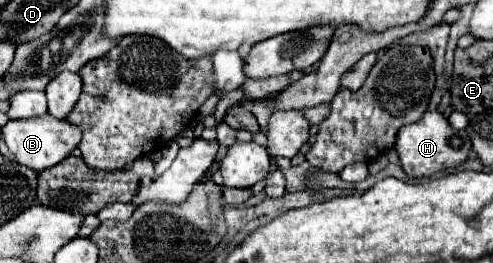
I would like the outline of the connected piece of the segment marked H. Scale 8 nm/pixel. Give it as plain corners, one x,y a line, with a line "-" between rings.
426,111
426,115
422,115
418,123
402,127
396,139
396,151
398,151
400,163
406,175
410,177
430,177
438,171
452,169
468,159
470,149
472,149
472,143
468,133
452,129
448,119
438,111

